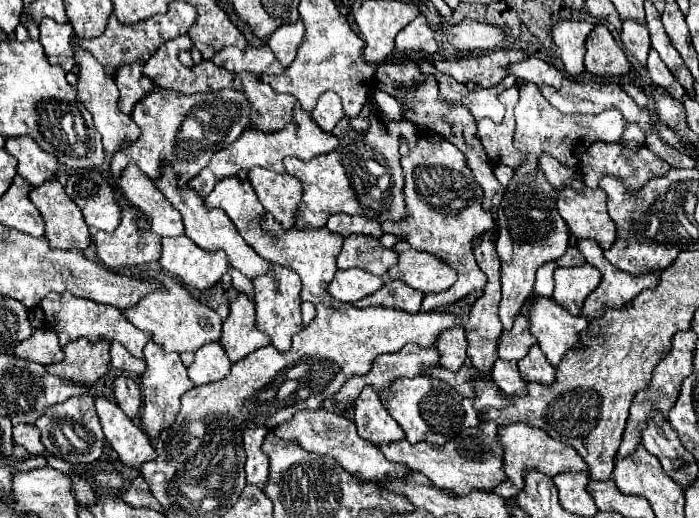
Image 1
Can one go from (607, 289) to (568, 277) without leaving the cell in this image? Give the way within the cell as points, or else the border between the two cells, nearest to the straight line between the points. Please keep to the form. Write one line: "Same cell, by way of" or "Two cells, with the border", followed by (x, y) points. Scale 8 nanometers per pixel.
Two cells, with the border (581, 315), (584, 300), (602, 281), (600, 271), (590, 263), (587, 263)

